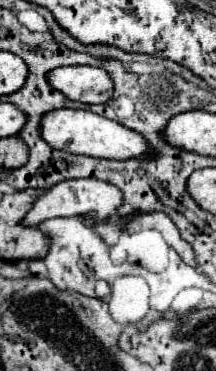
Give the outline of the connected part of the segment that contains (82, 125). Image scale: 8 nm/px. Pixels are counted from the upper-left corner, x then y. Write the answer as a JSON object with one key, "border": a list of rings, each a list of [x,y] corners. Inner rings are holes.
{"border":[[[54,109],[44,113],[40,121],[40,135],[52,149],[76,155],[90,155],[102,159],[132,159],[144,157],[148,153],[148,145],[144,143],[142,135],[136,135],[136,131],[128,131],[126,127],[120,127],[120,123],[84,109]]]}

